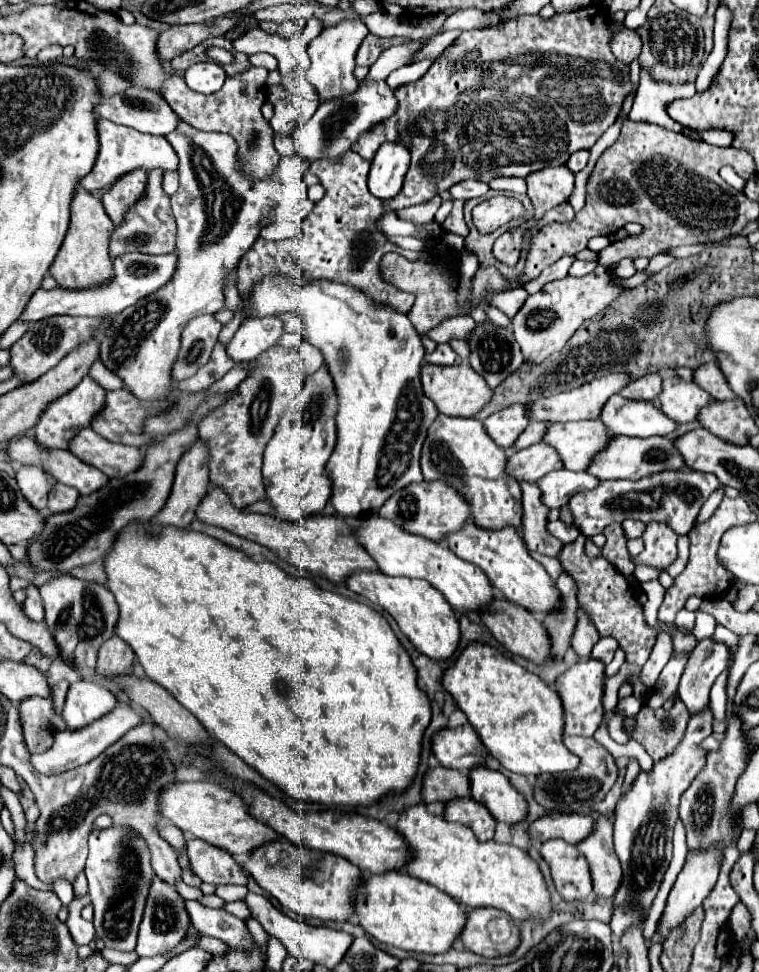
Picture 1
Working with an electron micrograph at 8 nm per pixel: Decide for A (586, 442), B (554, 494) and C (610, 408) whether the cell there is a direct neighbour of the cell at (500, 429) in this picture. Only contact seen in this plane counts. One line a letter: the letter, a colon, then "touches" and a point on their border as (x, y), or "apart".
A: apart
B: apart
C: apart

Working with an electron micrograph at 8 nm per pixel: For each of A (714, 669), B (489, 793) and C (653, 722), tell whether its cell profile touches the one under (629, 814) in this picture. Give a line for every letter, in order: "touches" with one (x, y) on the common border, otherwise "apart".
A: touches (701, 711)
B: apart
C: touches (677, 743)

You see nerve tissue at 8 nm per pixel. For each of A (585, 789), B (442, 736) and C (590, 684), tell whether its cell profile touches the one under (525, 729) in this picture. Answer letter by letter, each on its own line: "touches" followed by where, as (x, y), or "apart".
A: touches (567, 771)
B: touches (479, 737)
C: touches (563, 712)

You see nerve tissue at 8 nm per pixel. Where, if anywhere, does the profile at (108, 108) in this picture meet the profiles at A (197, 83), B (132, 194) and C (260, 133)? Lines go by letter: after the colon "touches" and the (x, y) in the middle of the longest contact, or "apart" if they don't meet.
A: apart
B: apart
C: touches (169, 105)

